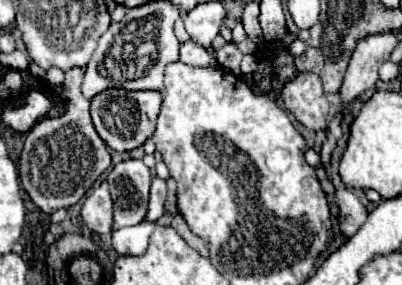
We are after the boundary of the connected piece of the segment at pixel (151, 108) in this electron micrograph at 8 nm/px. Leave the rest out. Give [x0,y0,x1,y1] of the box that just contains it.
[91,88,161,152]

